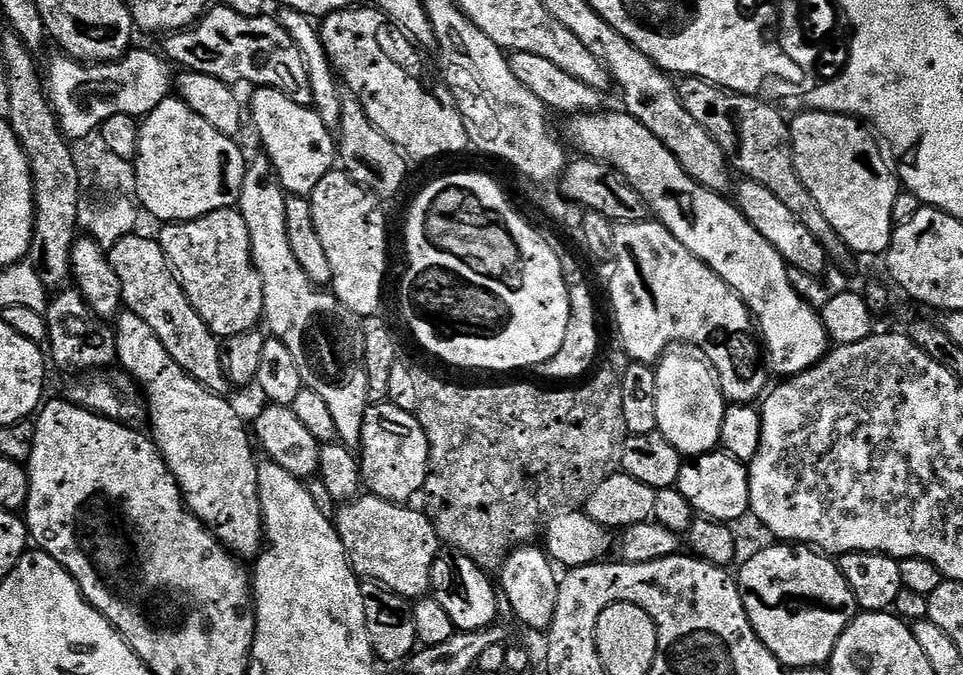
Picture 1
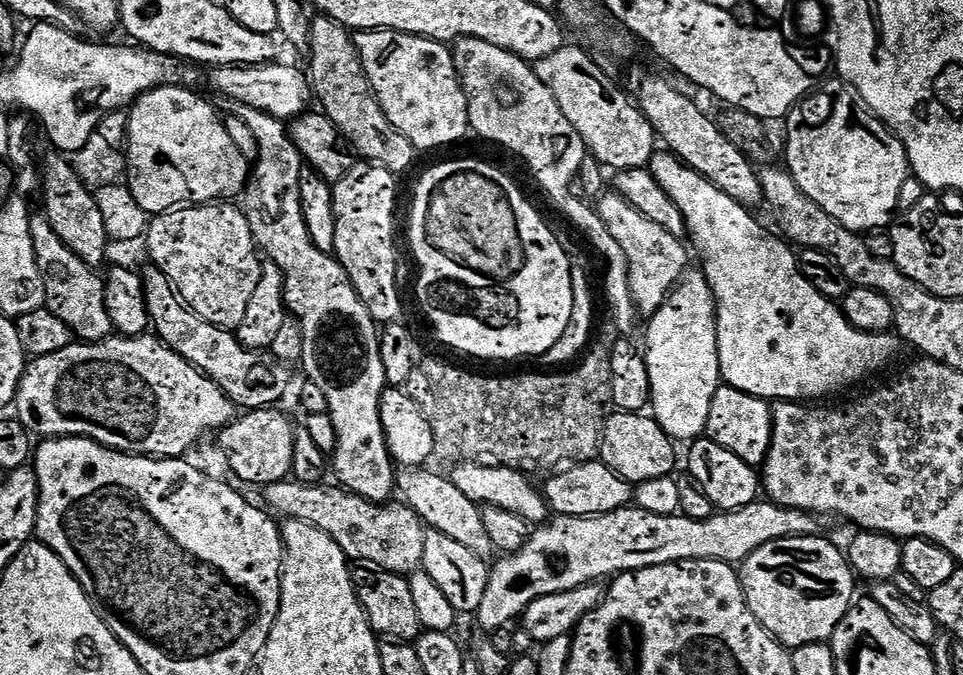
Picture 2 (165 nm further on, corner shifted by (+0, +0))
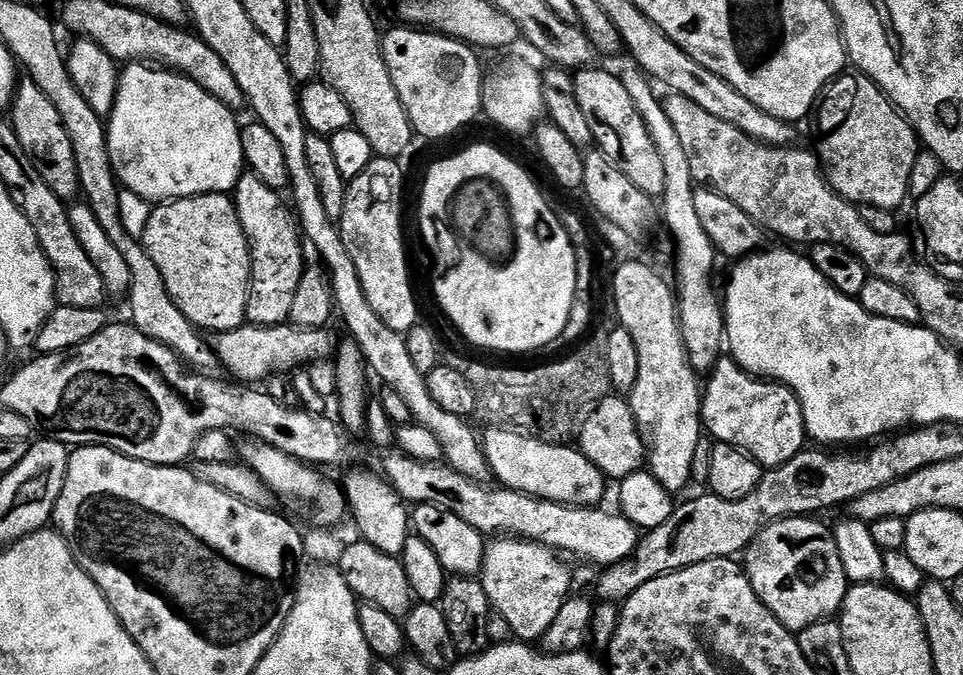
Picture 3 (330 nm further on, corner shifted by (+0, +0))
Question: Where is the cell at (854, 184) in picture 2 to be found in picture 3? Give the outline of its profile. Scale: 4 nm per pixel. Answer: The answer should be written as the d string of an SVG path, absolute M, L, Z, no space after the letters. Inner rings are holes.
M863 74L848 75L837 76L824 89L814 112L820 127L820 167L832 191L848 203L896 208L909 199L911 170L918 153L916 130L873 80Z

